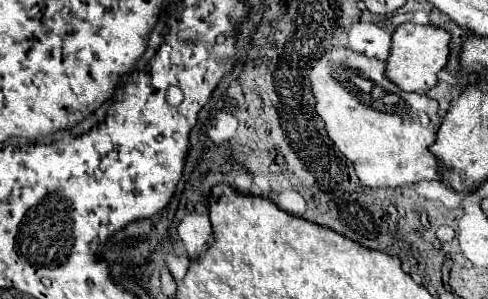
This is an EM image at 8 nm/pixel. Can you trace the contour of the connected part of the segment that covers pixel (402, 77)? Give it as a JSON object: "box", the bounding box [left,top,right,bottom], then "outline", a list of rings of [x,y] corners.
{"box":[387,23,451,93],"outline":[[[403,23],[393,33],[393,49],[387,61],[387,77],[395,81],[401,91],[425,93],[437,85],[437,73],[447,65],[451,35],[433,25]]]}

